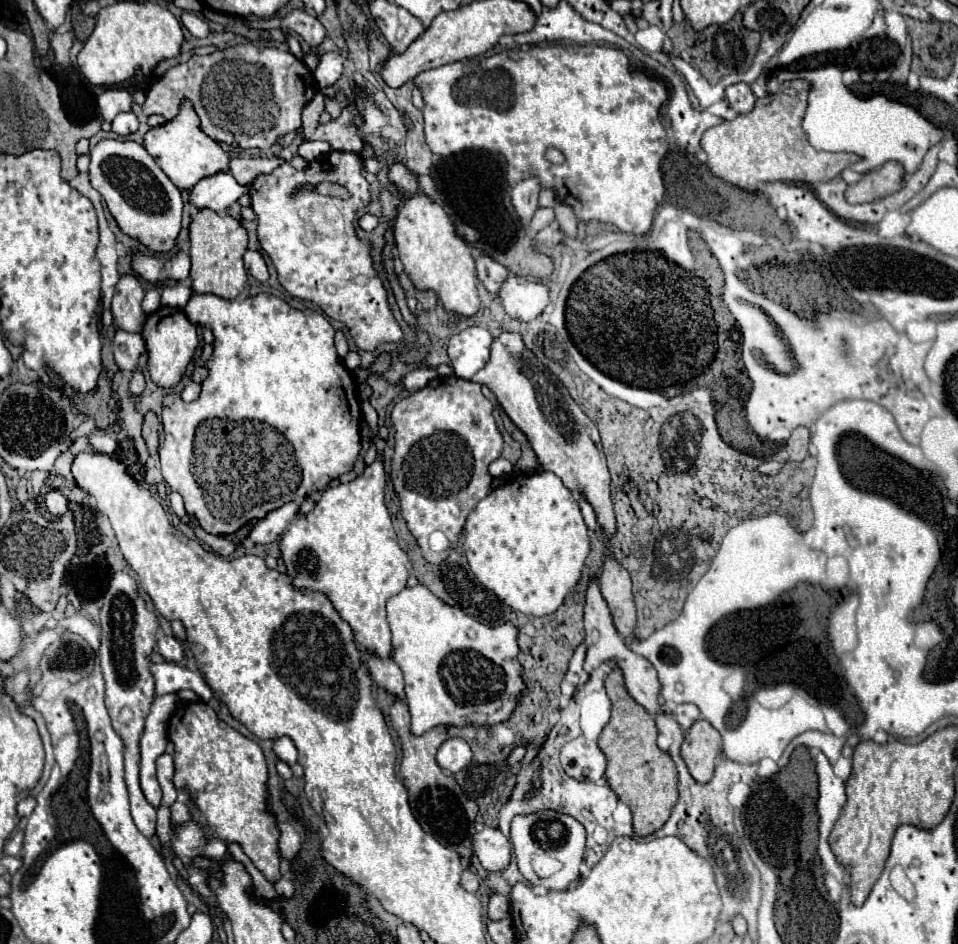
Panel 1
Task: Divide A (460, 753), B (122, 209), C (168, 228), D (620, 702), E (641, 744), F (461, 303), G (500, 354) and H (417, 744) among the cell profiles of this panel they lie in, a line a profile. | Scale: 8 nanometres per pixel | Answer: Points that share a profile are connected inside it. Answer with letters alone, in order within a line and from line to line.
A
B C
D E
F
G
H

